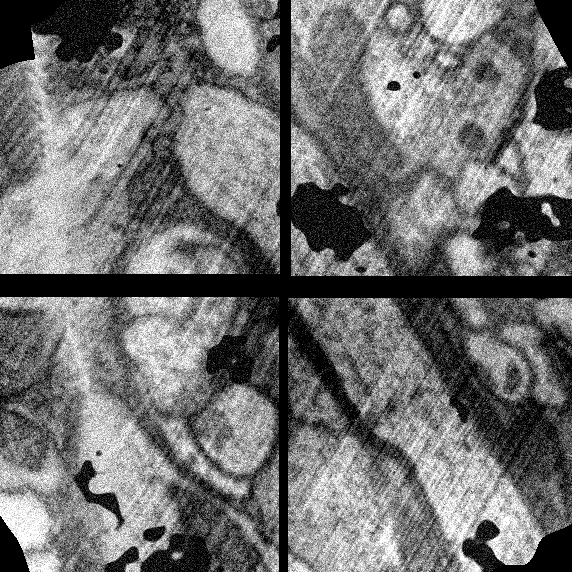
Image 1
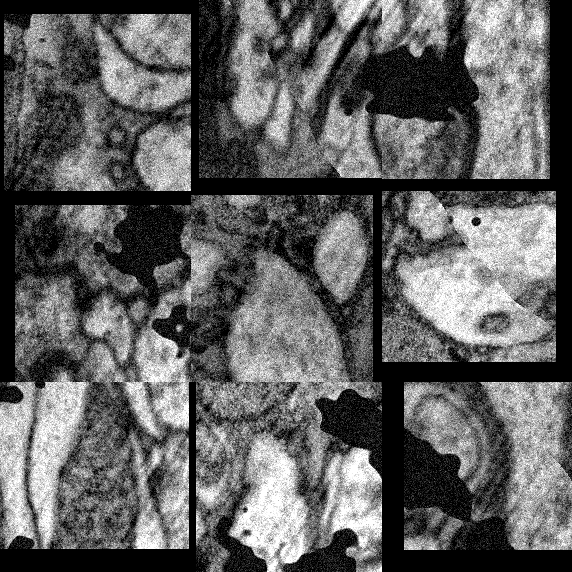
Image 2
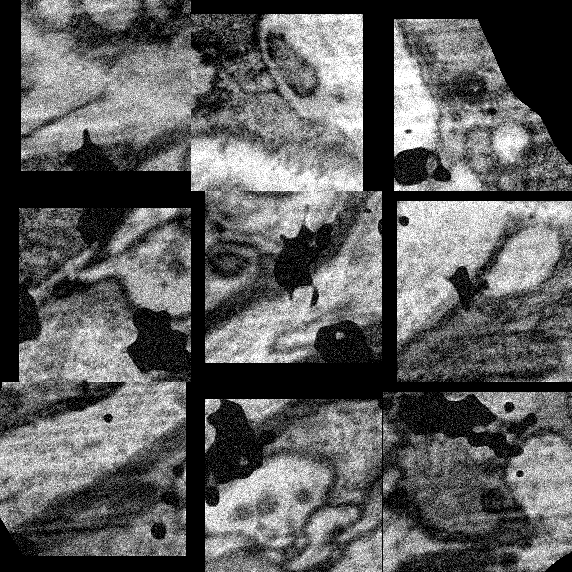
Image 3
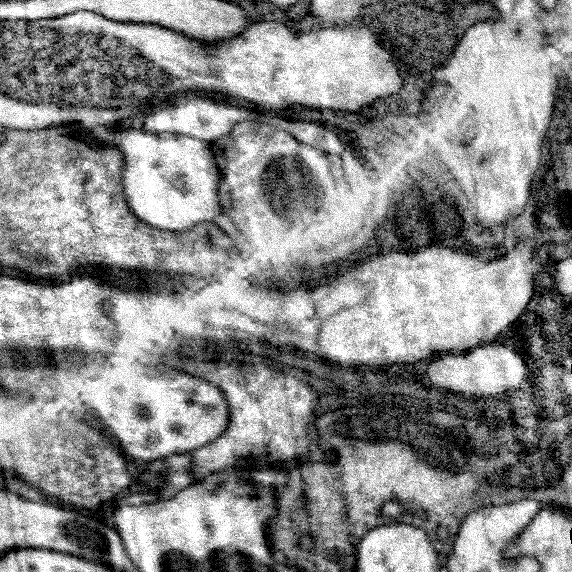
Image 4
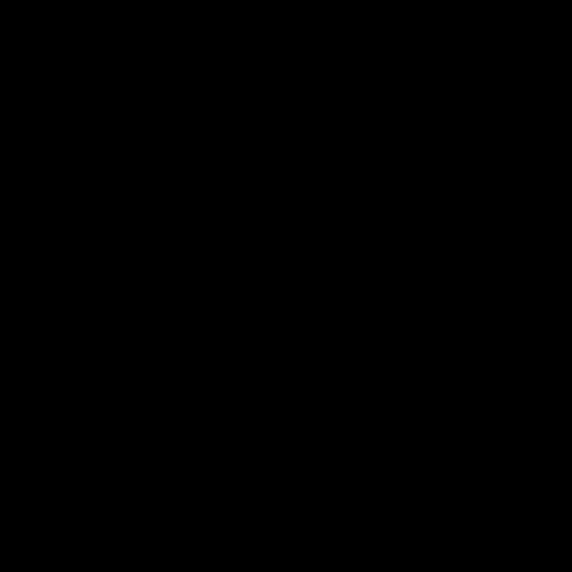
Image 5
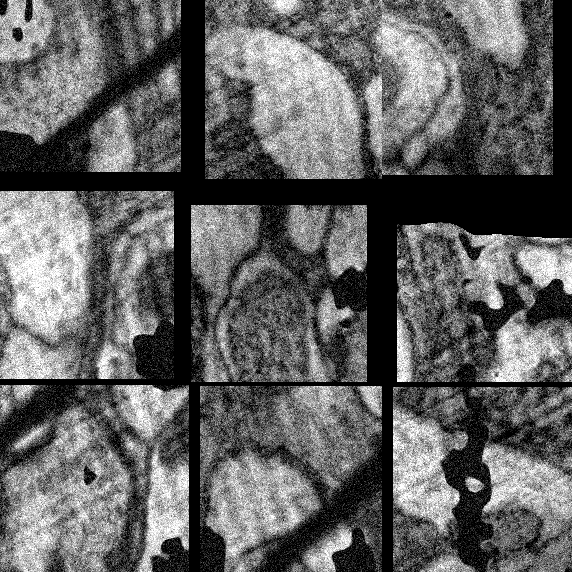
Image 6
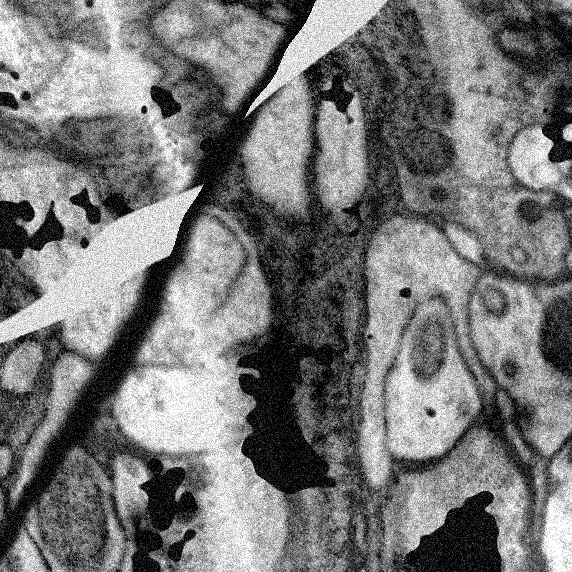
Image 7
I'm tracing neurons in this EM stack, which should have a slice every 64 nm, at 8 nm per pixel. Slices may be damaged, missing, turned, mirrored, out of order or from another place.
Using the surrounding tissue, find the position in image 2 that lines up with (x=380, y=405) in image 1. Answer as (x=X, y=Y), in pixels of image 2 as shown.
(x=482, y=63)

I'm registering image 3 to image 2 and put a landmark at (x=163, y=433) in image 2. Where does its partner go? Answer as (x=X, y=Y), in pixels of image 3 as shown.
(x=116, y=268)

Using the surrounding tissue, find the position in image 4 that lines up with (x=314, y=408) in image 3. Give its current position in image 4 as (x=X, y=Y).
(x=240, y=363)

